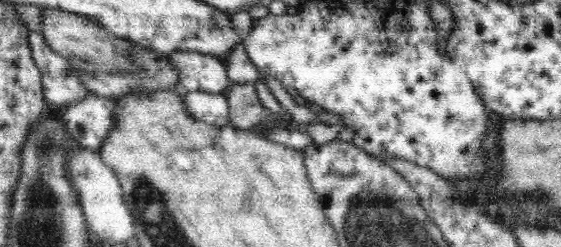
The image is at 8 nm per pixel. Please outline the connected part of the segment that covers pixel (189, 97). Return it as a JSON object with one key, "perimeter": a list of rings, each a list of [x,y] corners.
{"perimeter":[[[184,92],[183,106],[186,113],[198,121],[218,127],[229,124],[229,105],[225,93]]]}

